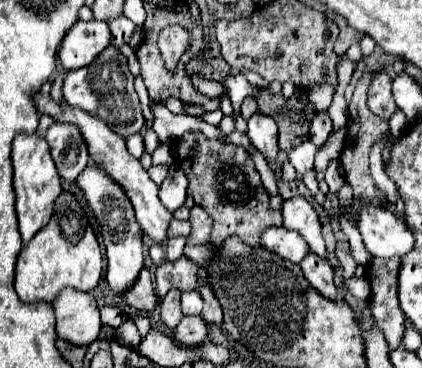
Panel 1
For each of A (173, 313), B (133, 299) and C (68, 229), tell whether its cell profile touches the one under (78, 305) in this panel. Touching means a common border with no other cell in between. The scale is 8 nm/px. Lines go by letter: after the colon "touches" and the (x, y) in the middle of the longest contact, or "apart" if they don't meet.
A: apart
B: apart
C: touches (71, 287)

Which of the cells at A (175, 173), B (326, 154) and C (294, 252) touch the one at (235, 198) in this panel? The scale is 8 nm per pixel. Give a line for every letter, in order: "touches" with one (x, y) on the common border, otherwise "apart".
A: touches (186, 177)
B: apart
C: touches (265, 229)

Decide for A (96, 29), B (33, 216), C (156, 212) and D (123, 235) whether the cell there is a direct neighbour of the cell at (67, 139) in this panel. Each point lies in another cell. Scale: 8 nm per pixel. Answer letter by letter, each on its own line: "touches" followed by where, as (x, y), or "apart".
A: apart
B: touches (52, 158)
C: touches (80, 135)
D: touches (81, 171)

